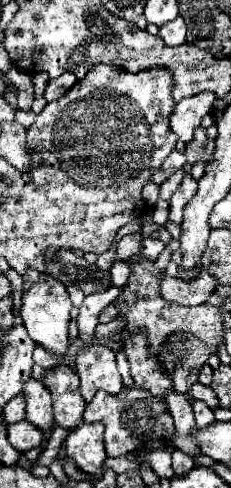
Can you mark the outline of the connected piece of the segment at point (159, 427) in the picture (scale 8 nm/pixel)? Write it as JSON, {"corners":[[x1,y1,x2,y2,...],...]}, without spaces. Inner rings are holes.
{"corners":[[123,388,117,396,97,391,83,412,83,422,105,424,105,450,109,458,119,458,151,440,171,440,175,436,173,418,167,408,147,390,139,388]]}

